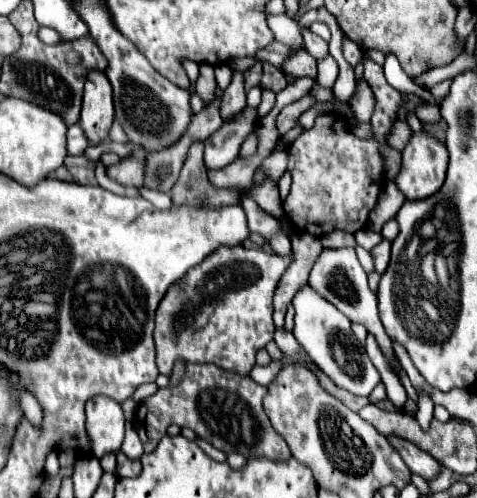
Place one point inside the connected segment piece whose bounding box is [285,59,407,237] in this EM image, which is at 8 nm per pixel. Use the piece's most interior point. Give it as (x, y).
(337, 177)

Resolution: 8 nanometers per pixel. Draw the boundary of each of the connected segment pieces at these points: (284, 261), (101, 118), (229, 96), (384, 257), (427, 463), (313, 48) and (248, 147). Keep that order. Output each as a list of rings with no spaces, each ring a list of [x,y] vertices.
[[[239,245],[219,247],[215,255],[187,271],[185,287],[171,287],[157,309],[155,349],[159,371],[169,375],[173,363],[181,357],[189,363],[215,363],[239,375],[249,375],[255,353],[273,339],[271,297],[291,261],[293,253],[277,255]]]
[[[91,71],[85,83],[85,97],[79,125],[91,145],[97,145],[109,137],[113,123],[113,99],[111,83],[105,73]]]
[[[235,71],[233,79],[231,79],[231,85],[225,89],[225,93],[221,97],[219,113],[227,121],[229,117],[235,117],[237,113],[241,113],[245,105],[247,103],[245,103],[245,89],[243,89],[243,73]]]
[[[383,239],[379,245],[375,245],[375,247],[371,249],[371,255],[373,255],[373,261],[375,261],[377,273],[383,273],[383,271],[387,269],[389,251],[391,251],[391,241],[387,241],[387,239]]]
[[[389,435],[387,439],[399,451],[401,459],[407,463],[407,467],[413,473],[419,473],[423,479],[433,479],[437,475],[439,463],[425,451],[419,451],[415,443],[407,443],[407,439],[397,439],[397,435]]]
[[[305,28],[302,35],[305,49],[315,57],[315,59],[325,59],[325,57],[329,57],[329,43],[327,43],[327,41],[317,37],[317,35],[313,35],[309,28]]]
[[[255,132],[250,134],[241,146],[239,157],[245,159],[256,152],[258,144],[258,137]]]

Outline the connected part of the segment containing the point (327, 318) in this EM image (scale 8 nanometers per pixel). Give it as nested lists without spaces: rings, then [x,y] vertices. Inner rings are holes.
[[[309,283],[297,291],[293,297],[295,307],[295,329],[293,335],[303,345],[303,349],[311,355],[315,365],[335,381],[335,385],[351,391],[353,395],[367,397],[375,385],[381,381],[379,371],[371,363],[369,355],[365,353],[365,347],[355,339],[351,331],[351,321],[327,299],[323,299],[315,289],[309,287]]]

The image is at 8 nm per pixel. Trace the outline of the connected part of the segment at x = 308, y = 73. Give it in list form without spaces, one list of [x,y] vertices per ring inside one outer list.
[[[295,51],[293,55],[289,55],[285,61],[283,61],[283,67],[281,67],[285,73],[289,75],[295,75],[295,77],[313,77],[317,75],[317,63],[315,59],[307,53],[307,51]]]

